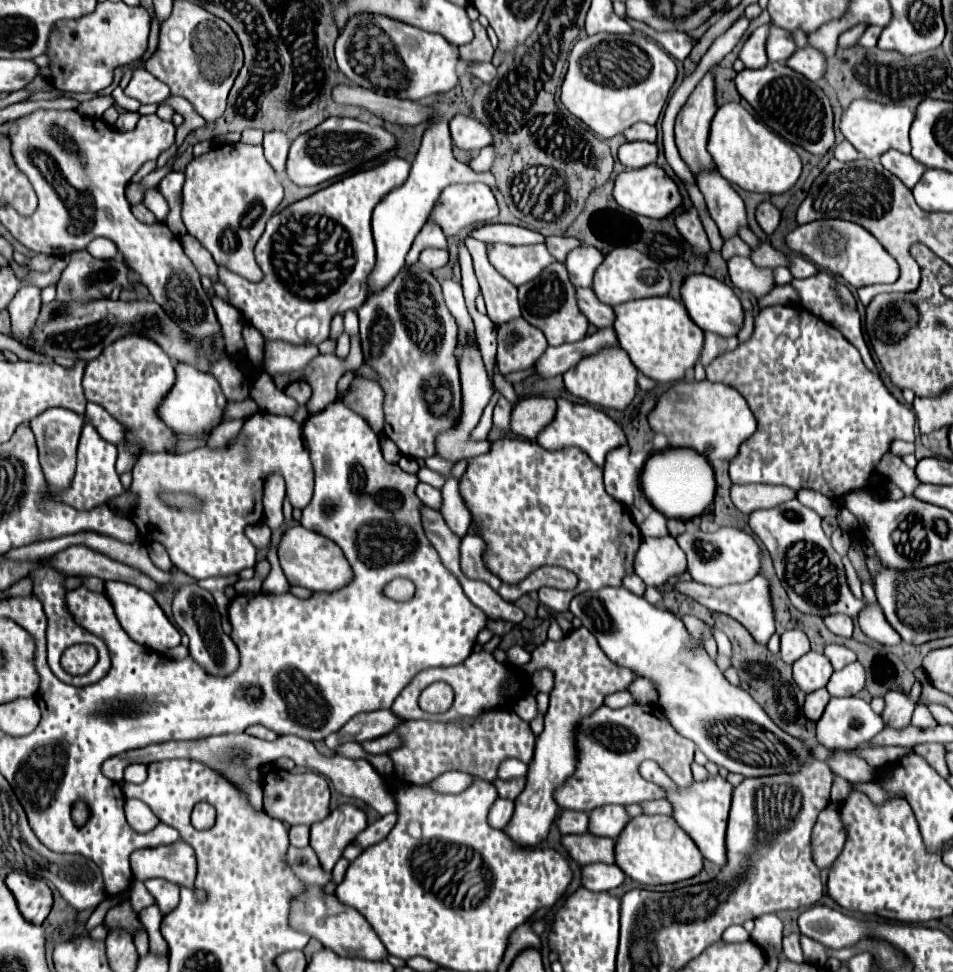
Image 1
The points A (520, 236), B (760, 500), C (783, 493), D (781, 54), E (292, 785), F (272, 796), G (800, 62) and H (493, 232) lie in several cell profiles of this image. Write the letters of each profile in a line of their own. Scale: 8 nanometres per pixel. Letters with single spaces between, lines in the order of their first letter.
A H
B C
D
E F
G

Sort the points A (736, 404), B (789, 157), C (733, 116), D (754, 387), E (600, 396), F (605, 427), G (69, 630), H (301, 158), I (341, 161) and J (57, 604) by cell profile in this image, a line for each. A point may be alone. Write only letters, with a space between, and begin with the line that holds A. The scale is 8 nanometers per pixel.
A
B C
D
E
F
G J
H I

